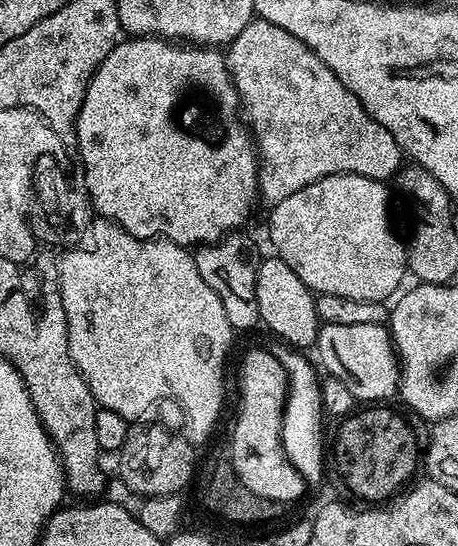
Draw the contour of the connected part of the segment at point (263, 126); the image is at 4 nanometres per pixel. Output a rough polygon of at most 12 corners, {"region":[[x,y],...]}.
{"region":[[293,33],[225,51],[268,208],[403,149]]}

